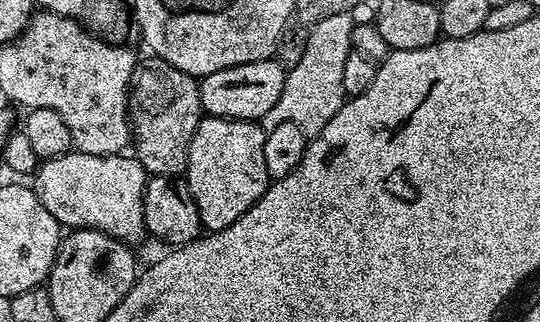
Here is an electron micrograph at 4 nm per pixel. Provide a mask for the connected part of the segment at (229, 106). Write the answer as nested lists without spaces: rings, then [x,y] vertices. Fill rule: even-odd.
[[[280,59],[247,62],[243,66],[231,66],[227,70],[215,70],[215,74],[207,74],[199,80],[199,98],[201,110],[205,116],[225,116],[228,120],[264,121],[267,110],[279,102],[279,94],[283,94],[283,86],[287,75],[286,65],[280,64]]]

